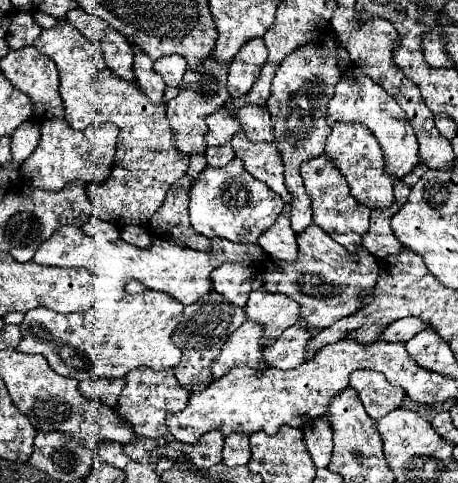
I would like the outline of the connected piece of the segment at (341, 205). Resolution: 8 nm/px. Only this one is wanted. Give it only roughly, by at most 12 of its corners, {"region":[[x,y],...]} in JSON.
{"region":[[325,154],[301,164],[313,220],[349,252],[369,226]]}

